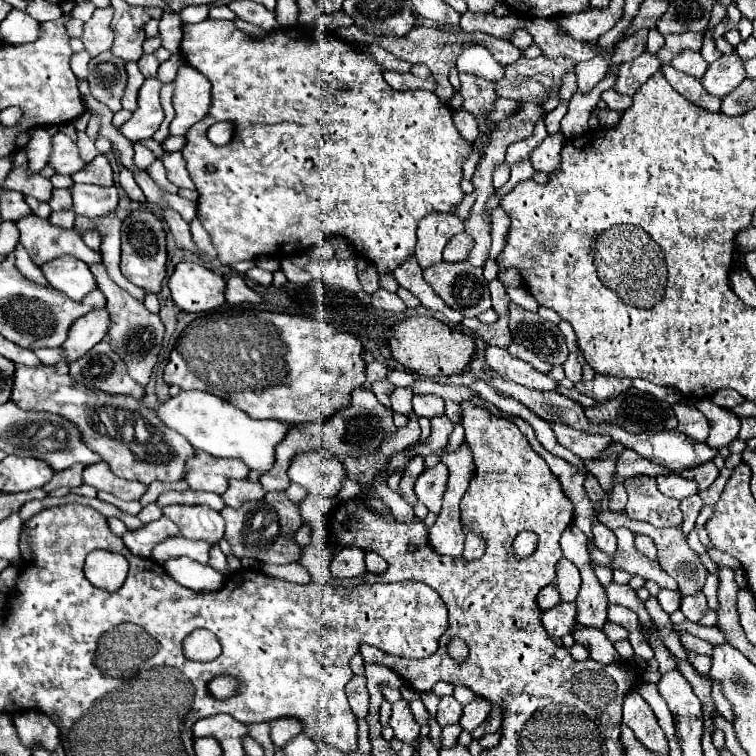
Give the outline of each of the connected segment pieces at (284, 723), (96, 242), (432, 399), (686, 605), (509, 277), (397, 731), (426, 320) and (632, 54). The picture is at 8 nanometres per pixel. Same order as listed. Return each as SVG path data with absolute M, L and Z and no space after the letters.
M274 719L268 723L270 735L276 747L284 747L292 737L300 735L300 723L296 719Z
M92 229L92 231L86 231L84 235L82 235L82 239L84 239L84 243L90 247L90 249L100 249L100 245L102 245L102 235L100 235L100 231L98 229Z
M414 395L414 413L416 417L436 417L436 415L444 415L444 399L436 397L436 395Z
M698 593L694 597L684 597L680 609L686 615L686 619L690 619L692 623L698 623L706 611L706 597L702 593Z
M504 269L498 273L498 279L506 285L506 287L522 287L524 281L522 281L522 275L518 269Z
M400 699L398 703L392 705L392 717L390 717L390 727L394 729L394 737L414 745L418 735L420 735L420 727L414 721L414 715L410 711L410 705Z
M410 317L398 325L394 325L394 337L390 339L392 355L398 363L402 363L406 369L426 375L426 377L450 377L450 375L462 375L476 353L474 337L468 333L460 333L446 323L434 319L434 317Z
M640 29L638 33L620 39L618 45L614 45L614 53L610 55L610 65L622 65L626 61L636 59L638 55L642 55L646 51L646 29Z

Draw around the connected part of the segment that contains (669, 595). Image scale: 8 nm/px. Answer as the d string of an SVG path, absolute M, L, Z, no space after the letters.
M660 589L660 593L658 593L658 603L660 603L660 607L670 615L670 613L674 613L678 607L680 607L680 593L678 591L666 591L666 589Z

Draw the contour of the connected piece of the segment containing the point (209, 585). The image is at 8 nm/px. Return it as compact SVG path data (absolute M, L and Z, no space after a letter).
M186 557L170 559L164 563L168 575L180 585L194 591L218 591L224 585L224 575L210 565L200 565Z

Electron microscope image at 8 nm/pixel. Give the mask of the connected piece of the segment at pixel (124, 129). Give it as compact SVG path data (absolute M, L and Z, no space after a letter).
M146 79L138 93L138 109L132 113L132 119L120 127L120 133L130 141L148 139L156 133L160 123L164 121L164 111L160 105L160 87L158 79Z

